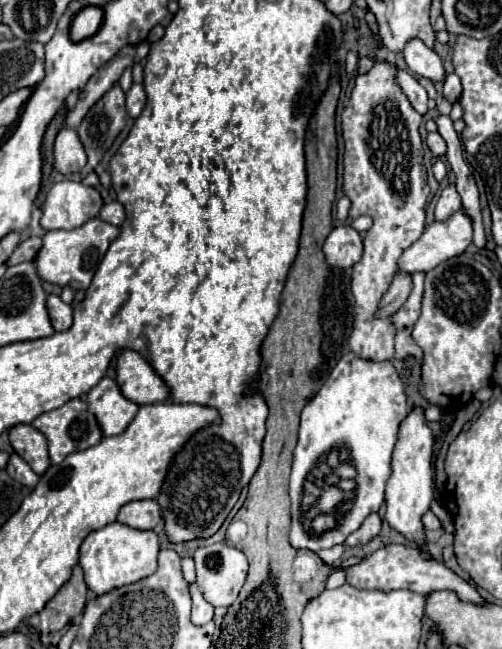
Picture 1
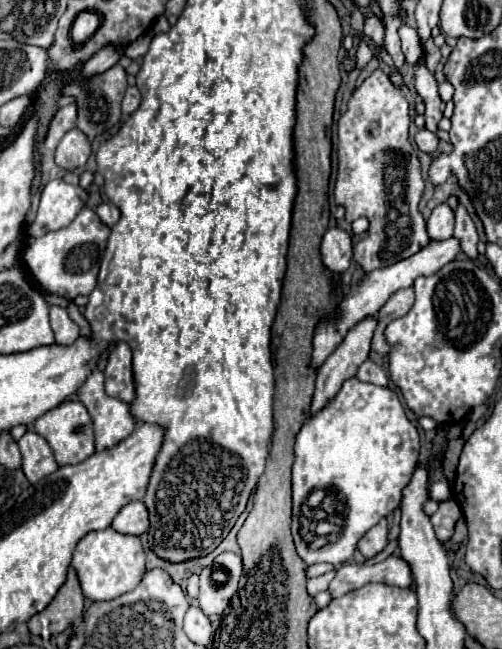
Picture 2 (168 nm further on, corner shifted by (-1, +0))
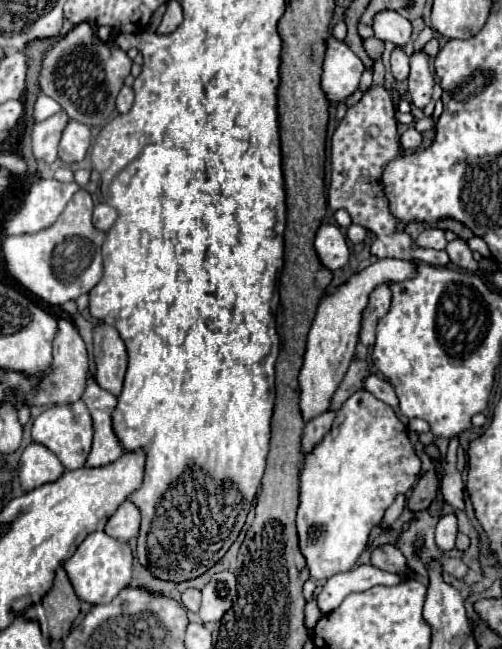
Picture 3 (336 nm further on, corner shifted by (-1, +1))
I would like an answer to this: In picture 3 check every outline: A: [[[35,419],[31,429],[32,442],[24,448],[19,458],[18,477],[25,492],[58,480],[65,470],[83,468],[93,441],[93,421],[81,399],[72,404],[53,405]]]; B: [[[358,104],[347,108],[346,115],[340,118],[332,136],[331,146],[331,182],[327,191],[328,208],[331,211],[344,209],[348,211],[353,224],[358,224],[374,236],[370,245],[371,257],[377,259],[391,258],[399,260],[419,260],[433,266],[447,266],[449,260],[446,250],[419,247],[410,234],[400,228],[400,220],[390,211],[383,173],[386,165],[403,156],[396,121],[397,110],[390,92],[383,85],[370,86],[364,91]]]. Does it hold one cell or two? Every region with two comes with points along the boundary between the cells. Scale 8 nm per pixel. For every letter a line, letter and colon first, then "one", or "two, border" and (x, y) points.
A: two, border (32, 441), (45, 445), (57, 457), (65, 469)
B: one

